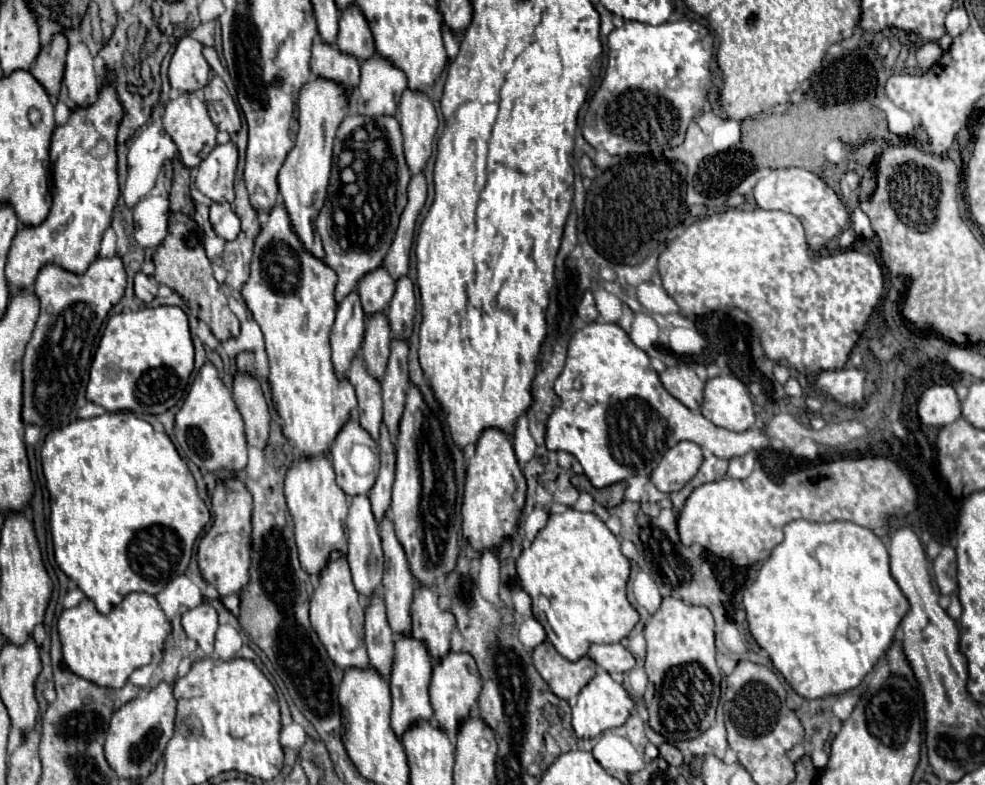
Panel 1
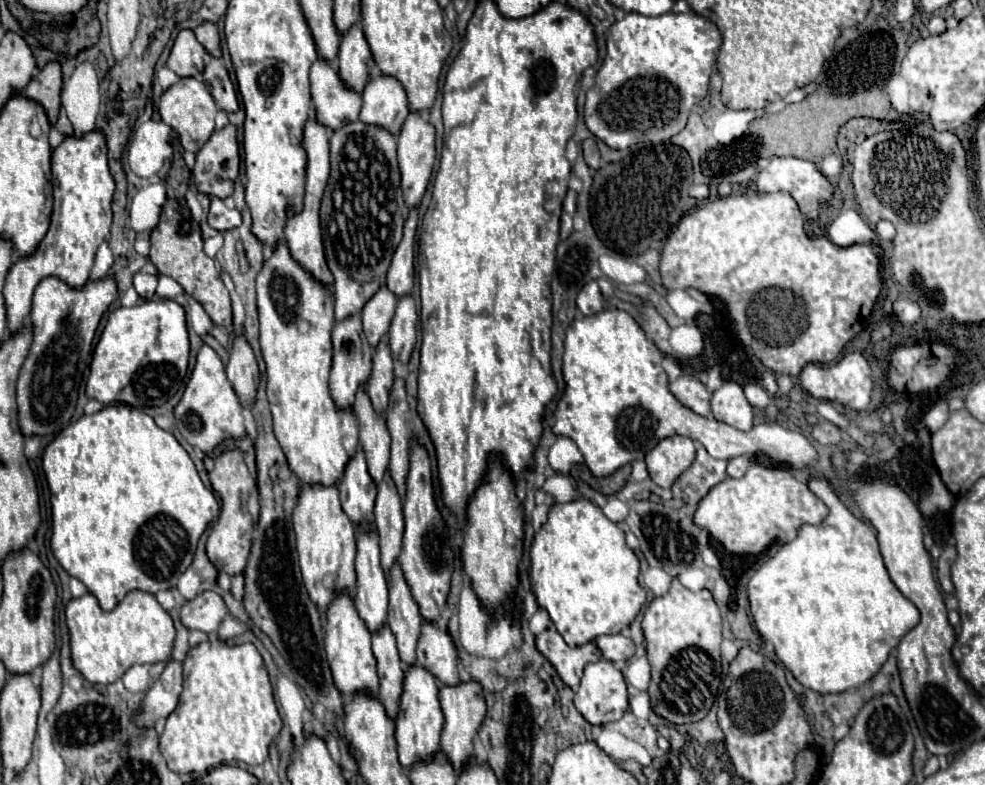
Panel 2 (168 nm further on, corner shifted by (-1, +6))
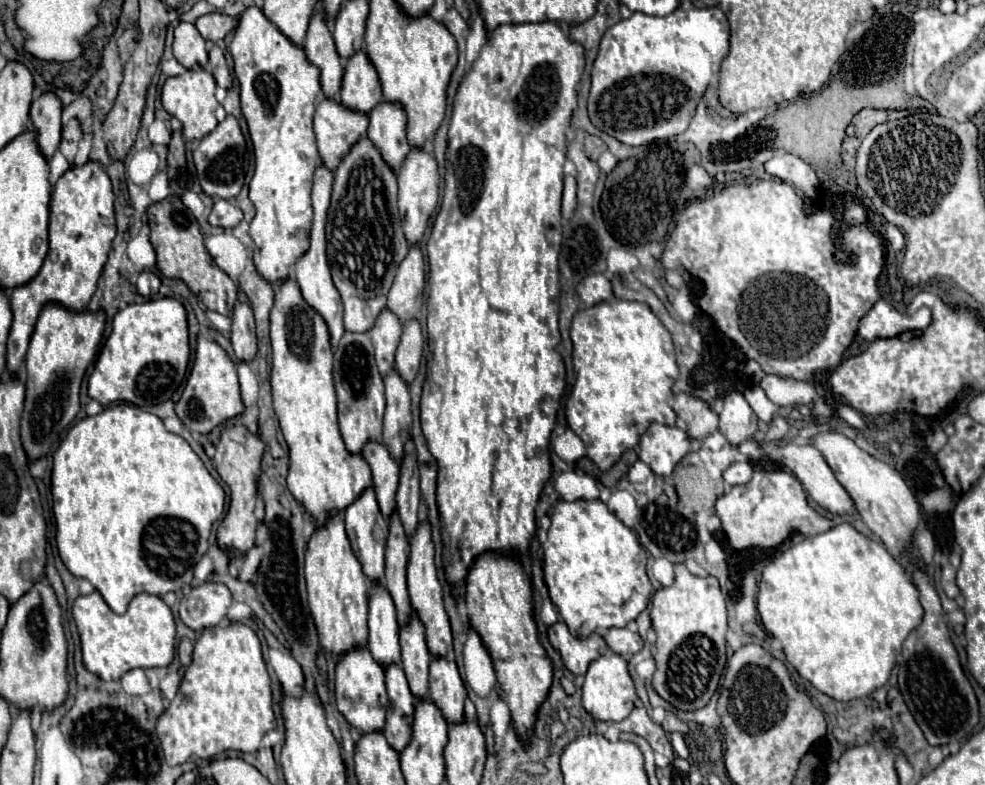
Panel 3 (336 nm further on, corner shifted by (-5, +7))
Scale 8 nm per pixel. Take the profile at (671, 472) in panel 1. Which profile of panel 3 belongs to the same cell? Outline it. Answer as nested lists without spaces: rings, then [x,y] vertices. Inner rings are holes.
[[[651,424],[639,442],[639,458],[651,466],[655,474],[665,478],[671,476],[671,470],[689,454],[689,450],[691,438],[679,426]]]

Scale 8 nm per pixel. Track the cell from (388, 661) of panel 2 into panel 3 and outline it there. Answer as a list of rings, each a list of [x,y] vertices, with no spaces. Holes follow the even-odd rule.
[[[389,664],[385,668],[385,686],[389,694],[387,706],[387,722],[385,722],[385,738],[387,742],[401,752],[411,738],[411,718],[415,696],[407,686],[407,678],[403,674],[401,664]]]

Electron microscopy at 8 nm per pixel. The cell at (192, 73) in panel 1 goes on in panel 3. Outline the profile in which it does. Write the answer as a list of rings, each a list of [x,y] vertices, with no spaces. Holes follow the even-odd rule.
[[[181,22],[175,28],[173,56],[187,70],[195,70],[195,68],[205,68],[207,66],[207,42],[203,40],[203,36],[195,28],[195,24]]]

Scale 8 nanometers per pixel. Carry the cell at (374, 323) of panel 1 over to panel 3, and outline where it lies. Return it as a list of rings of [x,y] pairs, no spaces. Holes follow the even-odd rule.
[[[397,370],[385,376],[385,416],[383,416],[383,444],[395,460],[403,458],[403,444],[411,436],[411,400],[407,382]]]

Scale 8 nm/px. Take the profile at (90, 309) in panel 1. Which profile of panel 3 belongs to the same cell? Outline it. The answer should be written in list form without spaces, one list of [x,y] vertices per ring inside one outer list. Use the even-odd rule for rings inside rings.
[[[49,302],[41,310],[25,356],[27,390],[25,390],[25,408],[21,416],[21,442],[29,460],[47,454],[49,448],[59,440],[59,434],[77,416],[79,388],[87,366],[95,360],[99,352],[103,330],[105,330],[103,308],[95,312],[91,310],[73,312],[57,302]]]

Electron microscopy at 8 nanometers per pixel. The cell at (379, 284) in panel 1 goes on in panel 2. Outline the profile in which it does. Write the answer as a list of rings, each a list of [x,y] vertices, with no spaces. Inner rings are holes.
[[[381,287],[369,303],[361,311],[361,321],[363,321],[363,331],[371,347],[377,347],[383,337],[389,333],[391,319],[395,315],[397,307],[397,297],[387,291],[387,287]]]

